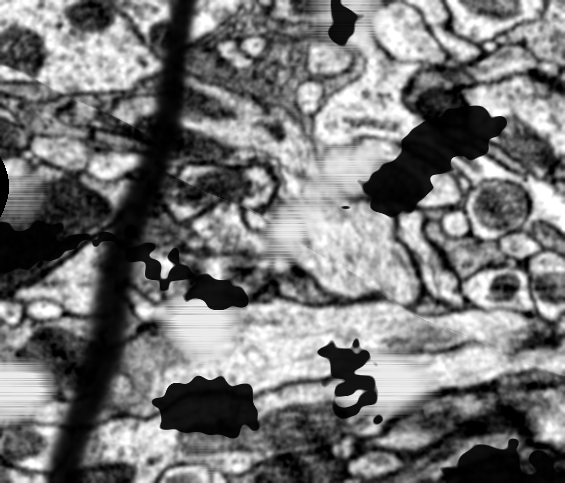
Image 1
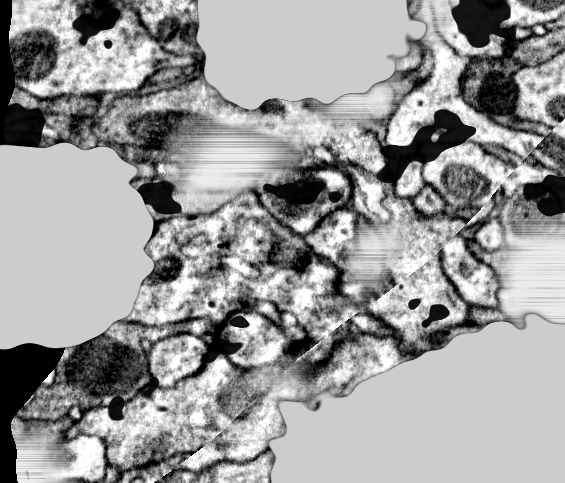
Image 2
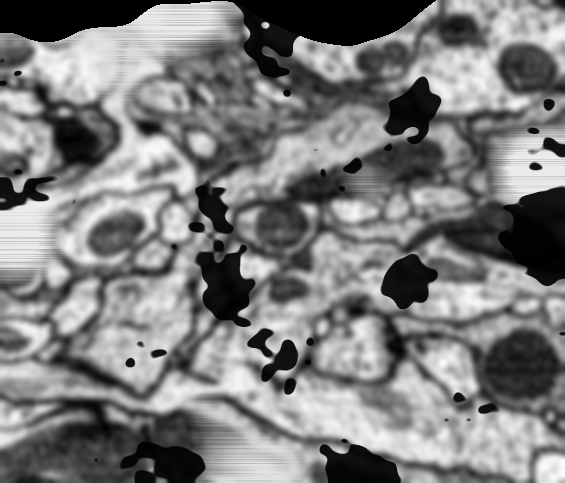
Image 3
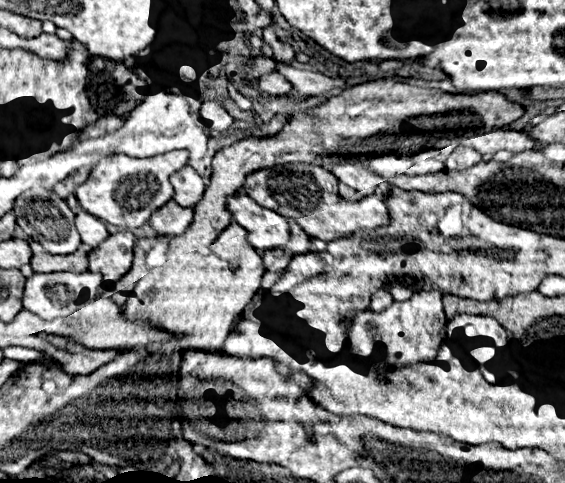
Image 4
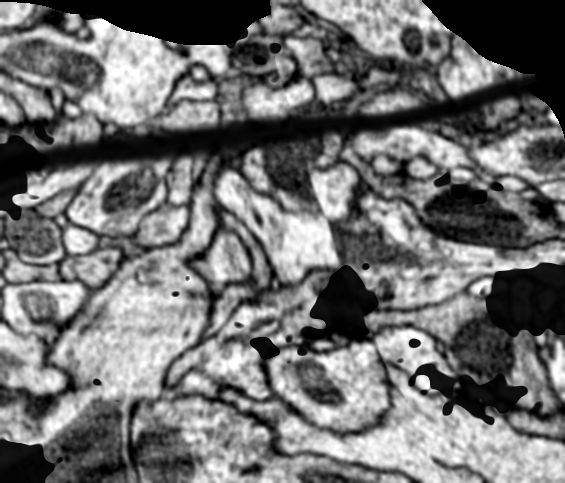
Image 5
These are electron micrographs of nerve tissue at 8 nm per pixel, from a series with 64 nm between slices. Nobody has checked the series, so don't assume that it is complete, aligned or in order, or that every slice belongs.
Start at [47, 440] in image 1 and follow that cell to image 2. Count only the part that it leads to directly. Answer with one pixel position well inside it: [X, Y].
[83, 458]

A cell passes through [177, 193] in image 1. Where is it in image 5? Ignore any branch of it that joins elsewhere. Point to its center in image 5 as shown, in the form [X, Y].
[296, 169]

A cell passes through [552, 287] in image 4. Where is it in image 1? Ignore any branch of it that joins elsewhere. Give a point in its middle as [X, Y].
[41, 311]

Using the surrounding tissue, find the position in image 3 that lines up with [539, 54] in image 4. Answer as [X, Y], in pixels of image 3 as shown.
[490, 78]

